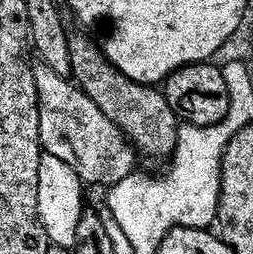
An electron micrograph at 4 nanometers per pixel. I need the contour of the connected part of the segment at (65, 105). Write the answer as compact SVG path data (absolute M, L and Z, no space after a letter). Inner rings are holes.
M44 65L33 67L33 80L37 94L39 137L44 154L59 157L59 161L67 161L67 165L71 165L82 184L112 185L121 178L134 174L133 144L106 117L103 109L99 109L99 105L95 105L91 97L87 97L87 93L83 93L81 88L66 76L55 73L55 69Z

